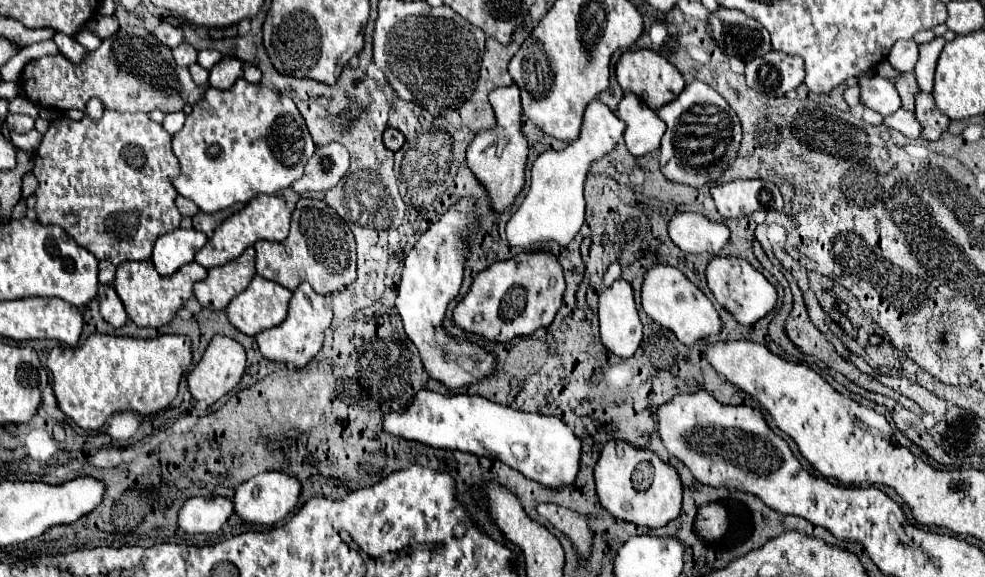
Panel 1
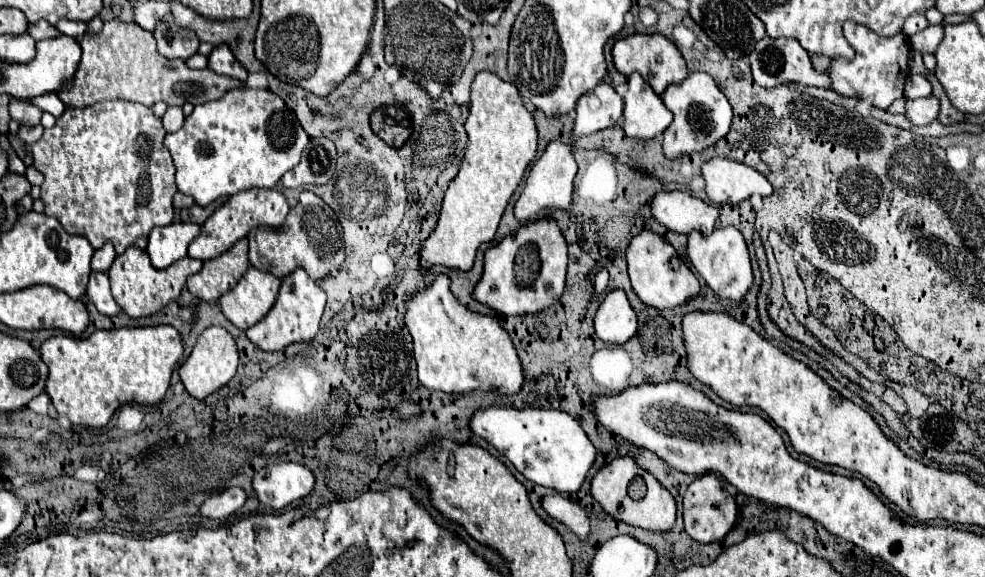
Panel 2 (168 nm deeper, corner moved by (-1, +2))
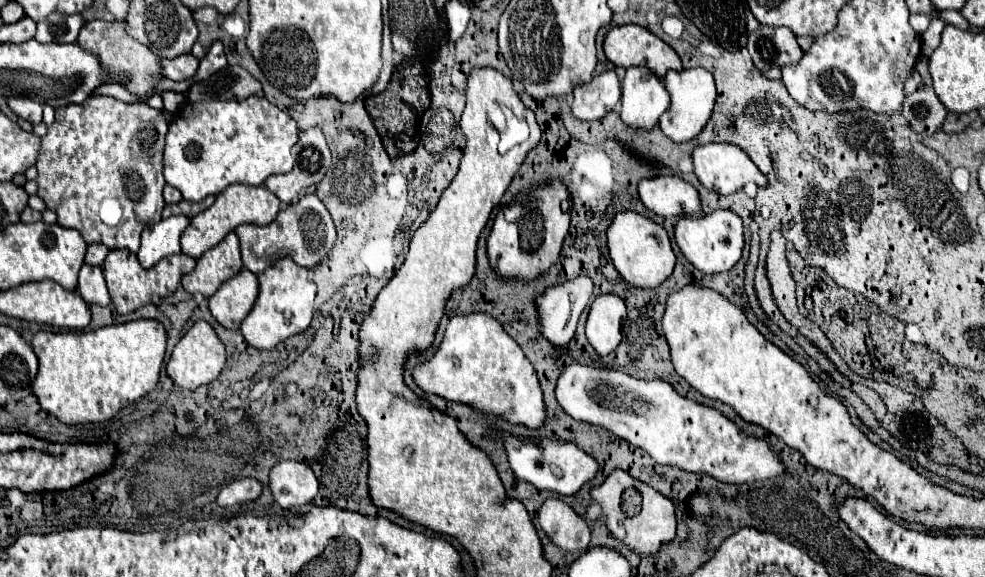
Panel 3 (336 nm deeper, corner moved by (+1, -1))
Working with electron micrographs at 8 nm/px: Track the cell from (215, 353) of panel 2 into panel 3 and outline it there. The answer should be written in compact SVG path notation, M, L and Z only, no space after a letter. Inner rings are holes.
M200 320L176 344L176 348L174 348L174 352L172 352L172 356L166 364L166 372L174 380L176 386L180 386L184 390L196 390L204 384L210 384L210 382L218 380L224 366L226 366L226 348L224 348L224 344L220 342L214 328L208 322Z

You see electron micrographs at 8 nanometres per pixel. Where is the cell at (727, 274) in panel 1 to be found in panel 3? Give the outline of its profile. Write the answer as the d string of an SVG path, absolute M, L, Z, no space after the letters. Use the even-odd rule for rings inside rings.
M716 210L714 214L702 218L680 218L676 222L676 244L682 254L704 274L726 274L730 272L742 258L744 250L744 234L742 220L730 210Z

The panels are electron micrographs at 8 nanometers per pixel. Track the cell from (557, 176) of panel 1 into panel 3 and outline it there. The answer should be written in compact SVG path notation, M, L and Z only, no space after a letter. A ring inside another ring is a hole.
M608 70L592 78L588 84L574 88L572 114L578 120L596 122L602 120L616 106L616 102L620 102L620 80L616 72Z

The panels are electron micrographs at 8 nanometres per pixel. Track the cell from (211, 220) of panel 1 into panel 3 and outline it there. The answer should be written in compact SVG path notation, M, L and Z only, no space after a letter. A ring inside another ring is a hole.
M208 196L206 200L202 200L202 202L186 202L186 200L182 200L182 202L178 202L178 204L174 204L172 206L172 212L174 214L184 214L184 216L188 216L188 218L194 218L196 214L200 214L200 212L204 212L206 208L210 208L212 204L214 204L214 196Z

